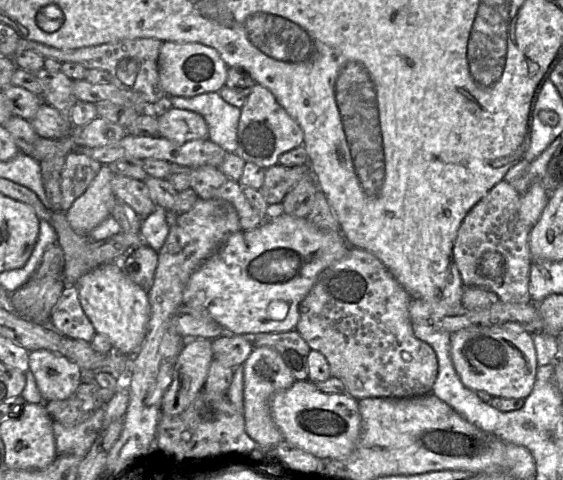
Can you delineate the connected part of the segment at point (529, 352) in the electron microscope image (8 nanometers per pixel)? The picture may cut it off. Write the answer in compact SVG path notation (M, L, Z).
M474 325L451 335L451 359L465 387L508 399L526 399L530 395L539 365L532 335L517 328Z

